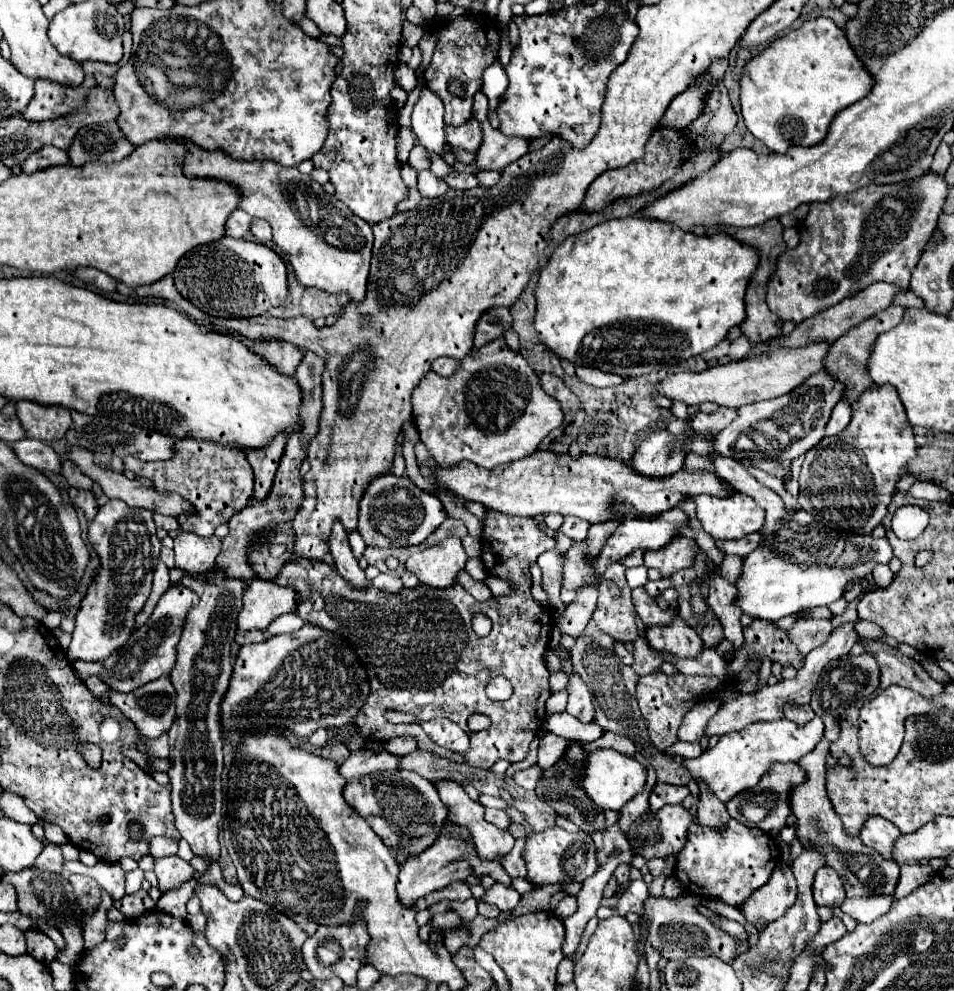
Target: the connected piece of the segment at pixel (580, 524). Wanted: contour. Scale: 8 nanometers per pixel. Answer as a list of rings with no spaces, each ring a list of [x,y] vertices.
[[[565,516],[565,522],[561,526],[561,532],[565,536],[569,536],[571,540],[575,540],[575,542],[583,542],[587,538],[589,526],[591,524],[587,520],[581,520],[581,518],[575,518],[575,516]]]

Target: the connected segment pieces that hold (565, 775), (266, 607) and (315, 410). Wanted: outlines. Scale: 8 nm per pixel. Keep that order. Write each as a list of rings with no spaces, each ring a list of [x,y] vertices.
[[[573,742],[569,744],[567,752],[557,760],[555,766],[551,766],[549,770],[545,770],[537,782],[537,788],[535,788],[535,794],[539,798],[543,798],[551,808],[557,810],[557,814],[569,818],[573,824],[577,824],[583,832],[591,834],[595,830],[605,830],[607,826],[615,824],[617,822],[617,812],[607,812],[607,810],[601,810],[581,788],[579,788],[579,772],[583,772],[583,764],[587,762],[587,752],[581,744]]]
[[[253,580],[243,594],[243,606],[237,612],[237,632],[267,628],[277,616],[295,610],[295,592],[279,588],[275,582]]]
[[[305,350],[303,360],[295,372],[299,386],[303,388],[303,408],[299,416],[303,416],[303,442],[309,442],[317,434],[319,414],[321,414],[321,380],[323,380],[325,360],[311,350]]]

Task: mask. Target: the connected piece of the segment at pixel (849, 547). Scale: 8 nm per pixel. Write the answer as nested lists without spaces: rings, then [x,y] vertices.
[[[733,458],[715,460],[715,472],[719,472],[719,476],[723,476],[735,490],[749,494],[765,508],[765,524],[759,530],[763,536],[761,544],[745,556],[743,572],[735,582],[735,604],[743,614],[763,620],[779,620],[803,608],[827,606],[843,596],[847,582],[865,580],[875,564],[887,564],[893,558],[893,550],[885,538],[875,540],[873,536],[835,532],[815,522],[813,516],[803,510],[789,514],[783,500],[773,490],[759,484],[747,468]]]

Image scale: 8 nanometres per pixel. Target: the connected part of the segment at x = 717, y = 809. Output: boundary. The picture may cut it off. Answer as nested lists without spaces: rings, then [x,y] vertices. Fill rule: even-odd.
[[[695,778],[699,786],[699,802],[697,802],[697,822],[703,826],[723,826],[729,820],[725,804],[717,800],[713,792],[709,792],[707,784],[701,778]]]

